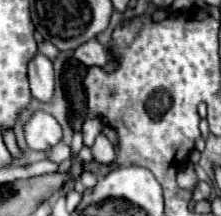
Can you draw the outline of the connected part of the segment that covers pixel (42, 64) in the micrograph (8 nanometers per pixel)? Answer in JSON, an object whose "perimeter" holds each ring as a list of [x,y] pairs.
{"perimeter":[[[35,53],[35,57],[29,61],[29,85],[31,85],[31,95],[35,99],[51,101],[55,87],[53,63],[41,53]]]}

